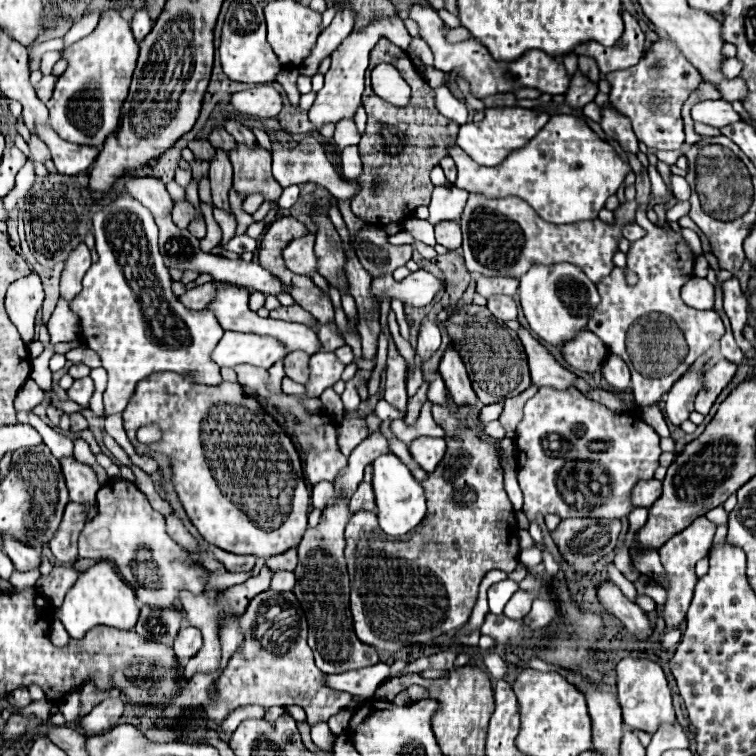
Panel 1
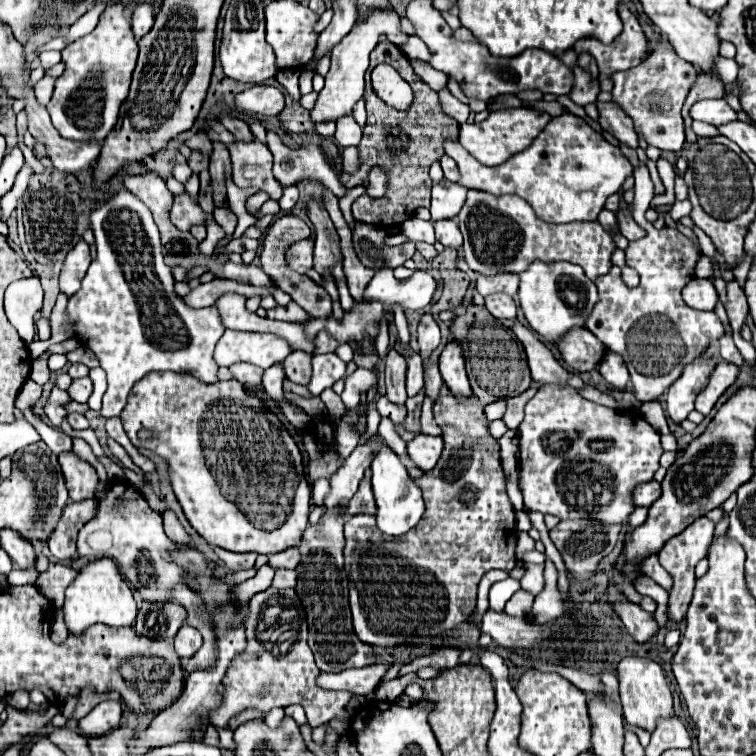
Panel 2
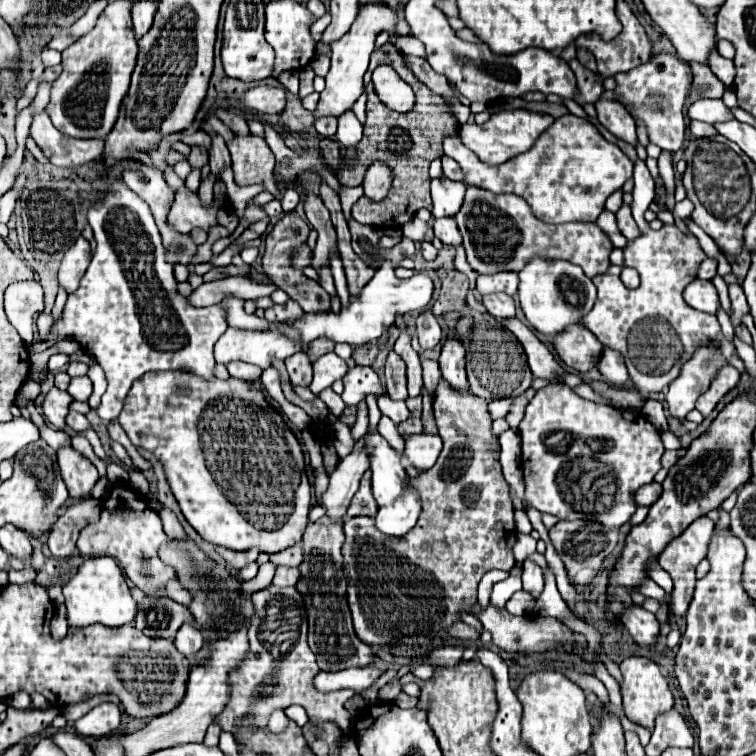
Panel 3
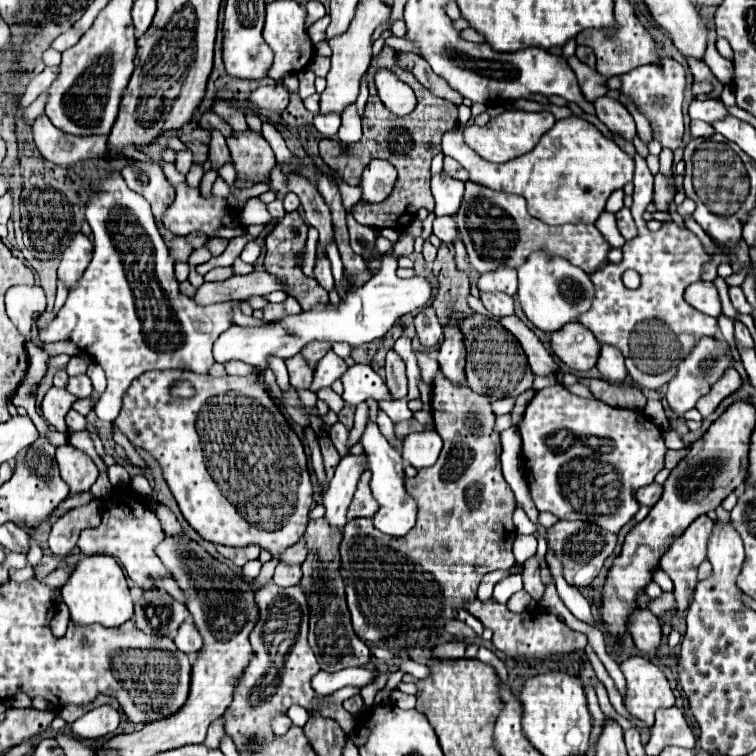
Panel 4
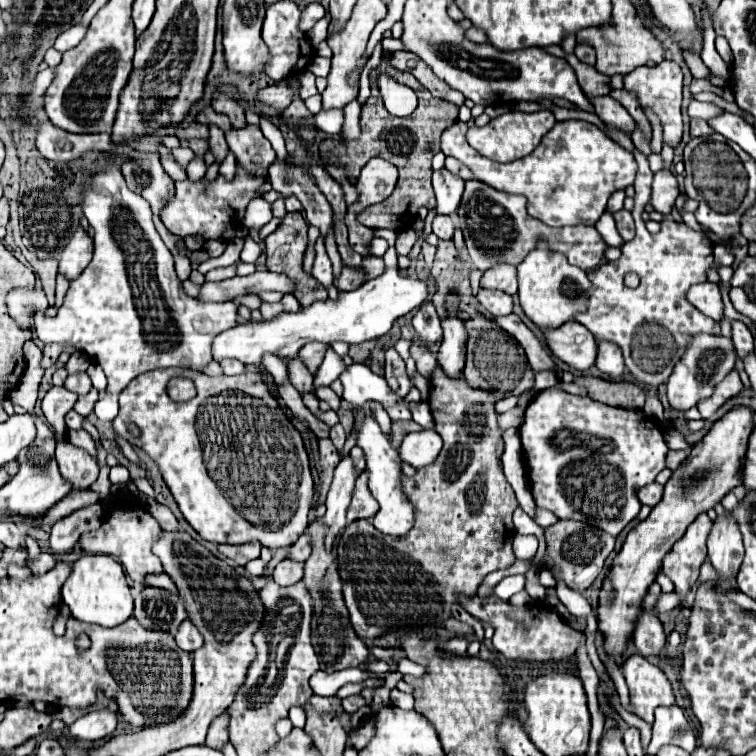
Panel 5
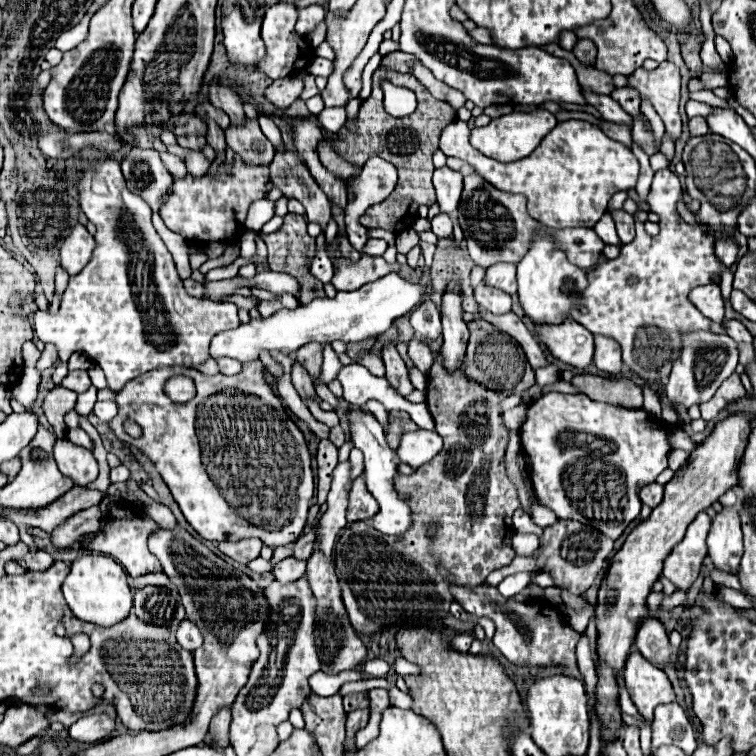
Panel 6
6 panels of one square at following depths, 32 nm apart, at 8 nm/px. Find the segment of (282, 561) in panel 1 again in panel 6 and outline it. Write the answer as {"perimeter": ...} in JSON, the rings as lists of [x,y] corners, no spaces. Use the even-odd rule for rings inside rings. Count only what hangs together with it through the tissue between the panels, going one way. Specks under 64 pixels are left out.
{"perimeter":[[[308,532],[304,538],[300,538],[294,546],[294,558],[308,560],[312,554],[312,542],[314,542],[314,532]]]}

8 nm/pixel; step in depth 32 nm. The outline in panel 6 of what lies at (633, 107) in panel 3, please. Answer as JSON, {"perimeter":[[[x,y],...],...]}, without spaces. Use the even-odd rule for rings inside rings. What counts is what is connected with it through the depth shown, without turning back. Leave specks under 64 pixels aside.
{"perimeter":[[[662,62],[656,70],[636,70],[628,76],[628,86],[636,88],[642,98],[648,98],[666,124],[666,132],[672,140],[678,140],[682,132],[680,106],[680,72],[672,62]]]}

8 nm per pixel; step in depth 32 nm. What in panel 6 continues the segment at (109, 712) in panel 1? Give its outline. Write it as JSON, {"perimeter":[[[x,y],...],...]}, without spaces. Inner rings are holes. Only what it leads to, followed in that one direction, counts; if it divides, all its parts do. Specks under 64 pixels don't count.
{"perimeter":[[[94,714],[94,716],[84,716],[70,728],[70,738],[76,742],[98,742],[110,736],[114,730],[114,720],[110,720],[106,714]]]}

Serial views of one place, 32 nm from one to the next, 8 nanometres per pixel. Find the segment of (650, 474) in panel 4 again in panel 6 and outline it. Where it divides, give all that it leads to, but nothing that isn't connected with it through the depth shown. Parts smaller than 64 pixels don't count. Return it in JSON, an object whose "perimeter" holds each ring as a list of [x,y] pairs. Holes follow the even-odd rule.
{"perimeter":[[[550,392],[542,398],[538,398],[536,402],[530,404],[528,408],[528,418],[526,422],[522,424],[520,428],[520,436],[522,436],[522,446],[526,450],[526,454],[530,456],[532,460],[532,484],[534,484],[534,492],[536,492],[536,498],[538,502],[568,502],[568,518],[576,518],[578,522],[584,522],[586,526],[592,526],[592,528],[598,528],[604,536],[608,536],[610,540],[618,540],[620,534],[628,528],[628,524],[632,520],[638,518],[640,514],[640,508],[642,508],[642,502],[638,498],[638,492],[640,488],[656,482],[656,476],[668,468],[668,462],[666,462],[666,456],[670,452],[670,442],[668,442],[668,434],[670,434],[670,428],[660,420],[656,422],[656,418],[652,414],[648,414],[644,408],[624,408],[624,406],[614,406],[614,404],[606,404],[606,402],[596,402],[596,400],[590,400],[586,394],[560,394],[560,392]],[[598,440],[604,440],[604,442],[614,442],[616,444],[616,450],[612,454],[604,454],[598,450],[596,442]]]}

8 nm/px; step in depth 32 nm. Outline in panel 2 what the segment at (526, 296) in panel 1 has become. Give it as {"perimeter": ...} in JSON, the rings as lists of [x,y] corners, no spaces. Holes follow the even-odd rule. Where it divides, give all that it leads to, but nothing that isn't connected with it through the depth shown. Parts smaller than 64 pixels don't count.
{"perimeter":[[[532,262],[520,274],[520,308],[530,322],[530,328],[542,334],[548,342],[556,342],[572,326],[584,326],[584,318],[592,312],[598,292],[590,278],[584,276],[584,270],[570,262]]]}

